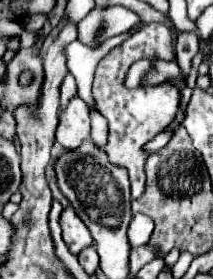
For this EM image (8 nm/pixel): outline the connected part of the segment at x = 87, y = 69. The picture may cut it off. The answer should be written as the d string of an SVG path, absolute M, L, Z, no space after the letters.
M131 28L123 34L106 39L99 48L87 48L85 44L81 44L79 40L71 42L71 46L65 50L67 54L67 66L71 70L71 74L77 80L77 94L89 104L89 108L93 108L93 96L91 96L91 82L93 82L93 72L97 68L97 62L108 54L114 47L123 43L129 36L133 36L135 32L139 32L139 28Z

